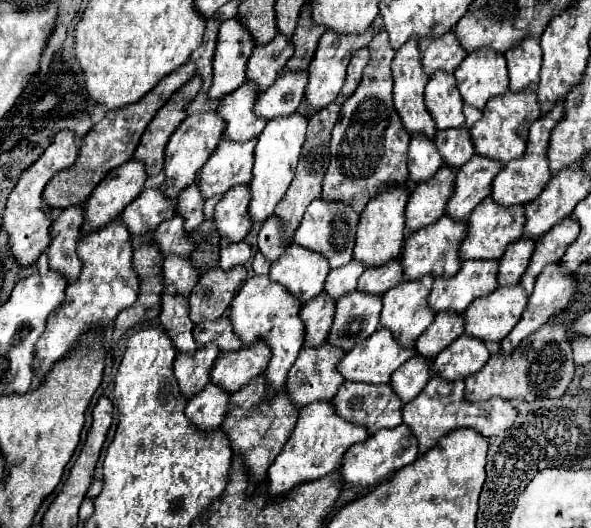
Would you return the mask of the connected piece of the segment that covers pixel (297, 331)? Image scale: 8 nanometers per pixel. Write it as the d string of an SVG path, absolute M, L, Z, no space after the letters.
M254 275L250 277L230 305L230 321L234 325L234 333L240 337L244 345L250 345L254 341L266 341L272 349L272 359L266 369L268 379L268 397L272 397L274 391L284 387L288 369L294 365L300 347L304 345L304 323L300 323L300 299L292 295L286 287L272 281L268 275Z

